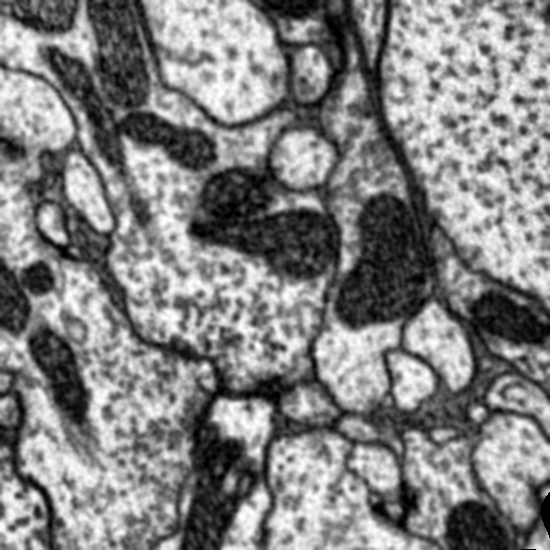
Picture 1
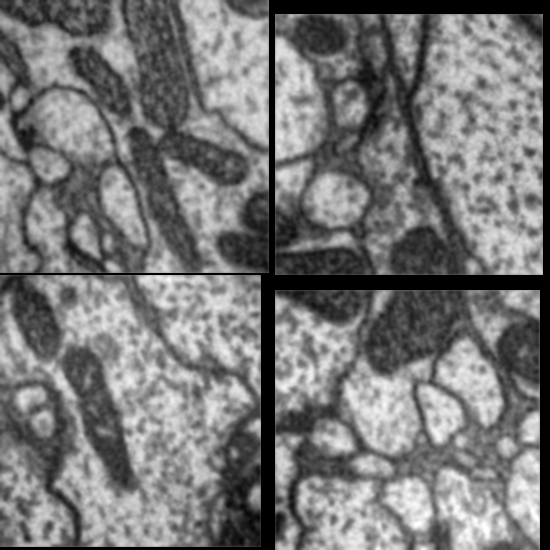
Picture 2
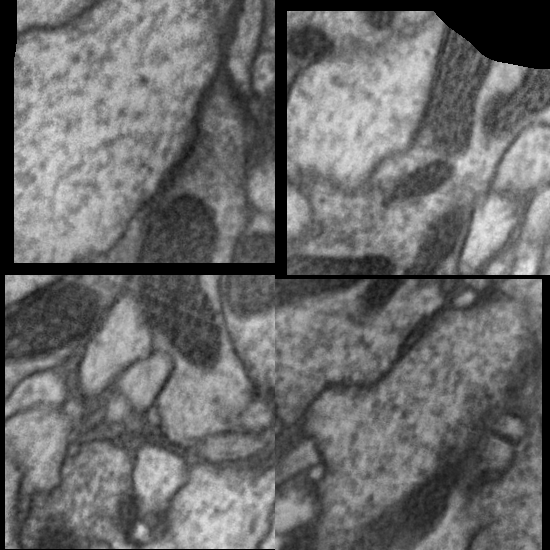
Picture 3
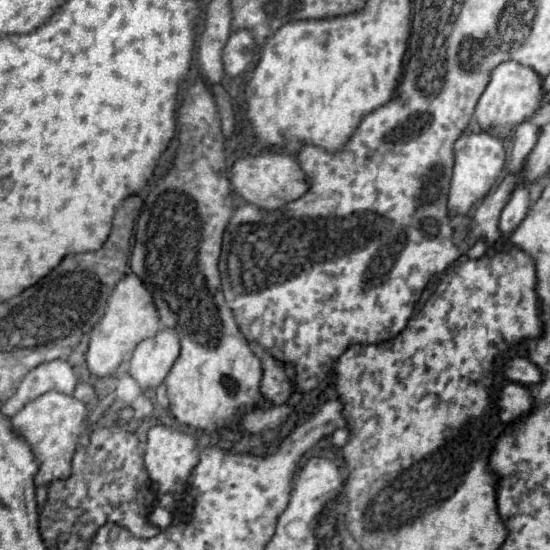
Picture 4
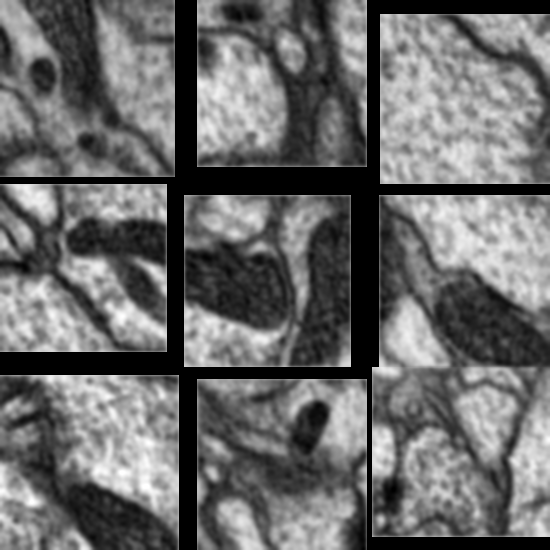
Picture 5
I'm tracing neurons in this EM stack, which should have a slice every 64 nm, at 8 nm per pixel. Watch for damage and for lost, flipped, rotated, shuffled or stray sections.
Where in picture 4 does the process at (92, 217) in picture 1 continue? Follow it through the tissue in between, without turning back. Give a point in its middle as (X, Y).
(478, 157)

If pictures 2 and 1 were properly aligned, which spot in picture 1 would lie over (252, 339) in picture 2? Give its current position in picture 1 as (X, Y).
(222, 320)

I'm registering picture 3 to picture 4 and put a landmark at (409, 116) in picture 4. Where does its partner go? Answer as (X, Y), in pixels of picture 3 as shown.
(429, 166)

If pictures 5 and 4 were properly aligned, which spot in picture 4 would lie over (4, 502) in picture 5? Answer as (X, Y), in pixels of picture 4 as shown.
(530, 459)

